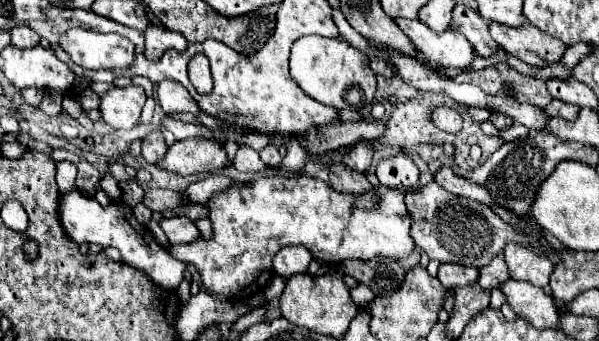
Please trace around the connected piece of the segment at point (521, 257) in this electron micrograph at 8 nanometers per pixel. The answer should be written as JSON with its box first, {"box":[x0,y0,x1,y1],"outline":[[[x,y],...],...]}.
{"box":[504,242,554,288],"outline":[[[516,242],[506,244],[504,258],[512,280],[526,280],[540,288],[548,284],[548,278],[554,270],[550,258],[544,256],[544,252],[530,246],[520,246]]]}

